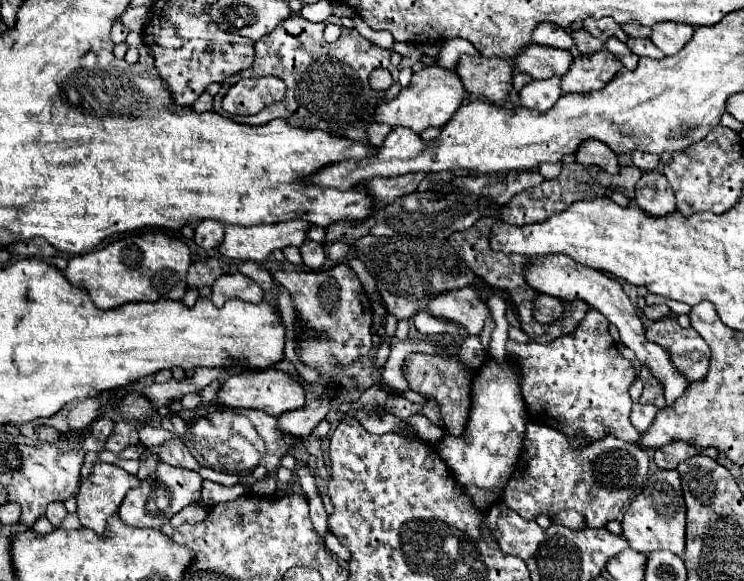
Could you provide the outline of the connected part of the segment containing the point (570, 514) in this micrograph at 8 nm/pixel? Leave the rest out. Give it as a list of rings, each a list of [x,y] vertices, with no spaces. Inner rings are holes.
[[[562,511],[562,513],[558,513],[558,517],[554,517],[554,521],[556,523],[562,523],[562,525],[566,525],[566,527],[570,527],[570,529],[578,529],[578,527],[584,527],[584,519],[582,519],[582,515],[580,513],[576,513],[576,511]]]

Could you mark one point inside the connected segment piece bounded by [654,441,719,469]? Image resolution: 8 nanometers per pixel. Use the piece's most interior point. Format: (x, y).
(669, 456)

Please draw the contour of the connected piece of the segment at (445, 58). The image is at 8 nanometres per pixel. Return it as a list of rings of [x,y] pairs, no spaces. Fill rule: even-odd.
[[[452,39],[452,41],[446,41],[442,43],[440,47],[440,53],[434,57],[436,59],[436,65],[438,67],[446,67],[446,69],[454,69],[460,55],[469,55],[473,57],[481,56],[480,53],[472,47],[468,41],[464,39]]]

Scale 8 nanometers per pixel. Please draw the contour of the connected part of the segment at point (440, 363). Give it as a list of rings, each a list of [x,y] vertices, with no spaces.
[[[414,353],[406,359],[406,375],[410,377],[410,389],[424,395],[426,399],[434,399],[440,407],[446,433],[452,437],[460,437],[466,429],[468,413],[470,413],[470,387],[472,387],[472,373],[454,359],[452,355],[424,355]]]

